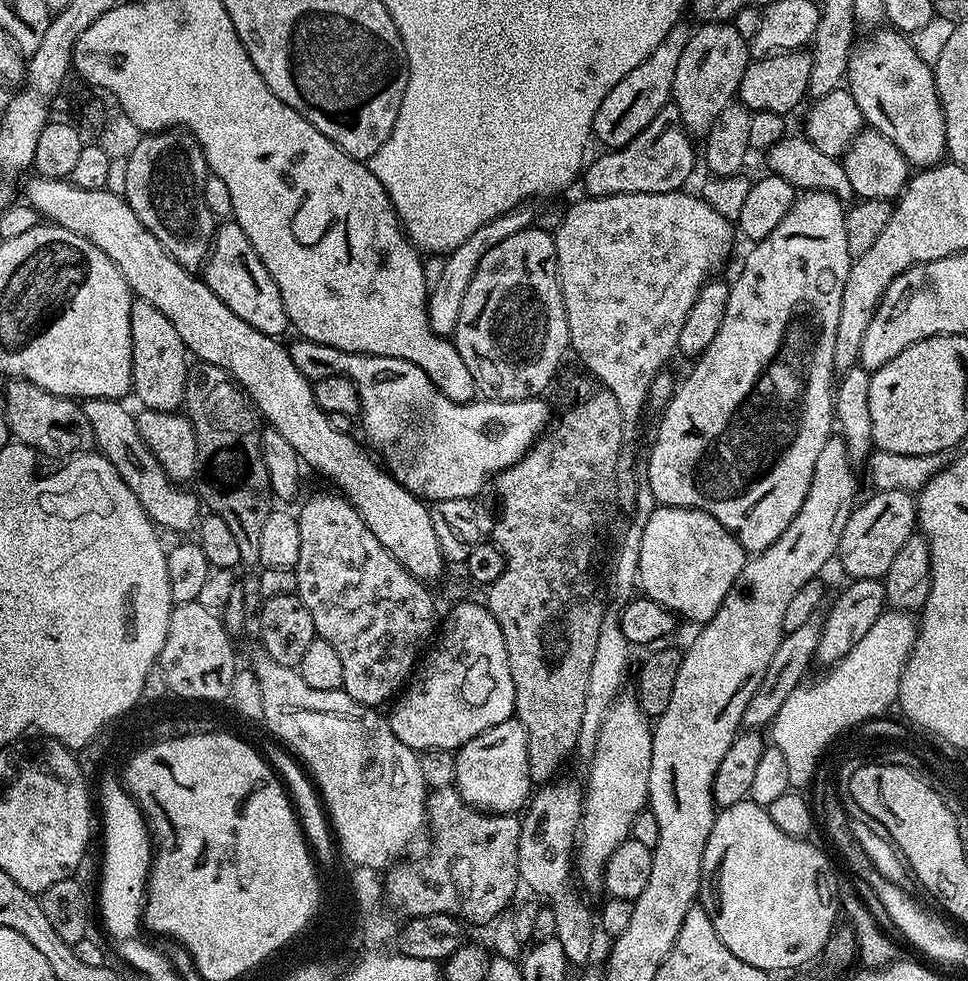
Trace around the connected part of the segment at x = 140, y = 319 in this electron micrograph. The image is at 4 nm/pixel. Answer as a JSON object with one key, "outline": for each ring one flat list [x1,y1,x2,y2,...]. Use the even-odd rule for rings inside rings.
{"outline":[[136,300,130,310,130,338,132,339,132,390,131,395,141,400,141,405,159,412,175,412,184,404,186,378,190,367,190,353,185,348,182,338,178,338,178,330,170,323,170,318,162,314,162,310,150,306,150,302]]}

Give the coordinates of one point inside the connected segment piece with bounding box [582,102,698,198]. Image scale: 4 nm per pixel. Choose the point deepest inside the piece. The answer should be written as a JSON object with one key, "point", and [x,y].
{"point":[660,159]}

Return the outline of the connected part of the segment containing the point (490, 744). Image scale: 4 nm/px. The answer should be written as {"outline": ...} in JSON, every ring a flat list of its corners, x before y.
{"outline":[[513,718,480,732,455,753,455,789,465,804,489,814,516,814,527,805,534,785,528,765,528,739,520,721]]}

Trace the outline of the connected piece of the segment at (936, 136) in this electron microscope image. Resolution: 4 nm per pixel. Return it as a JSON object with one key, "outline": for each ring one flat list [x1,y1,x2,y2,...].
{"outline":[[884,26,869,36,872,37,865,44,860,42,853,47,846,77,846,87,854,102,858,102,858,110,862,110,865,125,886,134,913,169,941,163,946,156,946,122,933,65,916,53,911,39,903,32]]}

